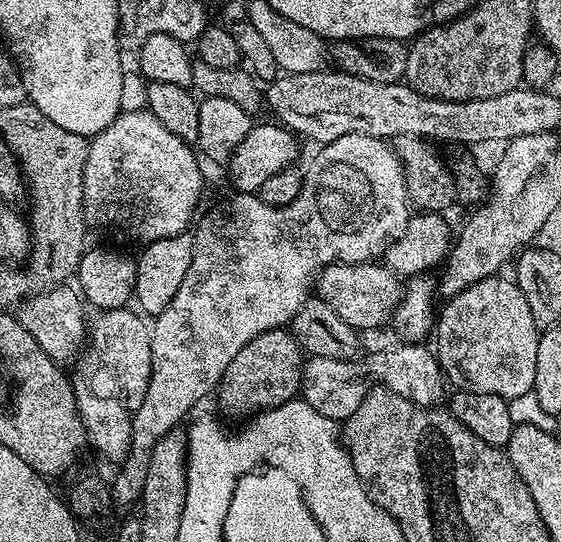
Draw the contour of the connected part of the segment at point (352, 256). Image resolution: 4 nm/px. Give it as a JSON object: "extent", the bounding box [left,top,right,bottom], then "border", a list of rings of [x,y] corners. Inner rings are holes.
{"extent":[111,133,411,511],"border":[[[347,133],[335,141],[324,144],[318,151],[321,152],[314,157],[309,171],[307,167],[307,170],[304,172],[305,180],[301,186],[299,197],[295,197],[295,201],[291,201],[291,205],[272,207],[264,203],[256,194],[233,193],[233,196],[226,203],[221,203],[218,207],[211,208],[201,220],[200,218],[196,220],[195,226],[191,231],[193,236],[191,269],[187,269],[187,277],[183,277],[183,285],[179,285],[179,293],[175,293],[175,297],[171,297],[171,305],[167,305],[167,309],[163,309],[163,313],[155,316],[151,323],[150,385],[147,386],[147,393],[145,398],[143,398],[143,403],[132,412],[133,424],[131,425],[131,449],[129,450],[129,455],[124,463],[120,464],[118,471],[121,472],[114,477],[113,483],[111,479],[111,503],[114,508],[117,506],[121,511],[129,511],[133,507],[134,510],[135,504],[141,498],[143,481],[147,481],[147,465],[151,461],[151,449],[155,447],[166,433],[174,430],[180,424],[177,422],[204,395],[212,396],[216,392],[217,385],[221,382],[227,365],[231,365],[231,360],[235,358],[235,353],[239,353],[239,349],[243,349],[243,345],[247,345],[247,341],[259,337],[259,333],[264,331],[292,324],[293,319],[297,315],[297,310],[305,304],[306,299],[310,298],[311,284],[322,267],[325,267],[328,263],[368,262],[371,258],[380,256],[384,252],[385,247],[406,231],[411,218],[411,204],[409,202],[409,195],[406,193],[404,164],[398,161],[397,154],[386,140],[371,137],[369,134]]]}

